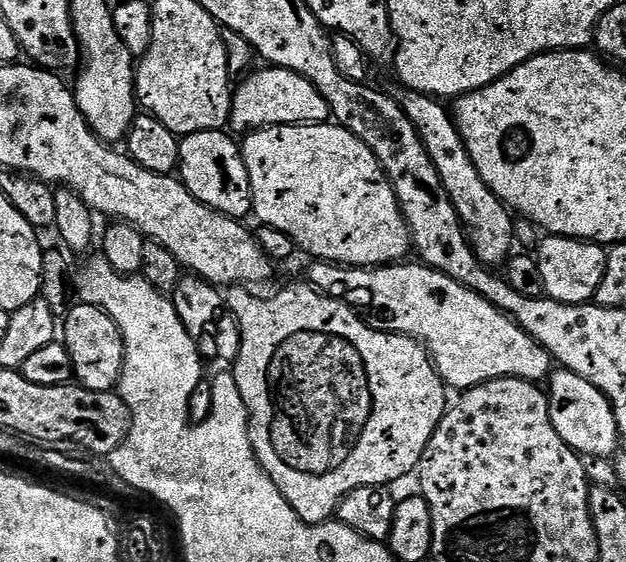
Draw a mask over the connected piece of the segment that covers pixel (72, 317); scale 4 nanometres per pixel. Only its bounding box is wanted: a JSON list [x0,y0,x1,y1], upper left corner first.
[60,304,124,392]

